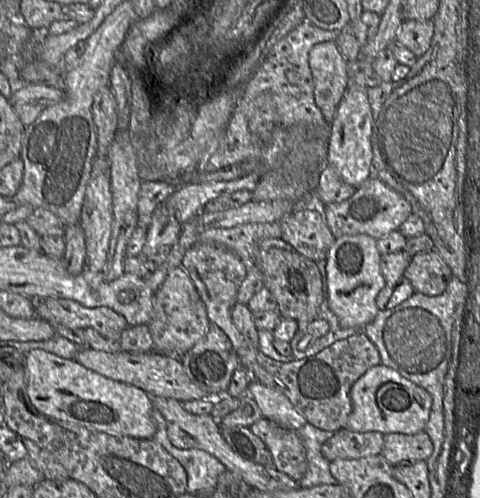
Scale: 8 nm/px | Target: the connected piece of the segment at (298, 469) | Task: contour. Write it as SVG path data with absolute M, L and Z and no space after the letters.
M260 418L250 429L270 451L273 467L299 482L307 470L307 459L297 430L285 428L267 418Z

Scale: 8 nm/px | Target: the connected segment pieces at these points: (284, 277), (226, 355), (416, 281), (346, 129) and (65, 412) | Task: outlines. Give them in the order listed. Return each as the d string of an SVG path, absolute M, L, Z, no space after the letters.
M275 247L260 250L261 272L265 287L277 302L277 312L282 319L297 321L299 330L316 319L316 312L323 300L322 277L315 261L299 254L295 250Z
M215 324L180 360L188 377L212 397L226 394L233 373L241 367L231 341Z
M433 249L413 255L403 277L410 282L415 292L436 296L442 294L447 289L453 274L446 261Z
M348 79L348 87L338 105L331 123L331 135L328 143L327 162L339 172L345 182L354 188L359 188L373 175L371 136L373 133L373 115L367 96L367 88L358 84L351 84Z
M41 349L25 354L27 395L41 414L64 422L113 435L149 439L156 433L151 413L152 397L144 390L107 378L87 369L74 359L66 359Z

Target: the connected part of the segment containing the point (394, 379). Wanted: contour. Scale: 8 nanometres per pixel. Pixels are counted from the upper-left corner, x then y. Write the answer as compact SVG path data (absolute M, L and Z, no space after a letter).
M382 363L370 368L352 385L350 399L352 411L346 428L354 432L376 431L383 435L423 431L432 407L432 398L426 390Z

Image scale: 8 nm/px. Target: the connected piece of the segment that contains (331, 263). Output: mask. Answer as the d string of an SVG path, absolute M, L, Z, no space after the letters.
M367 235L342 236L332 245L325 262L328 303L342 327L362 330L379 313L376 298L386 285L380 261L377 242Z

